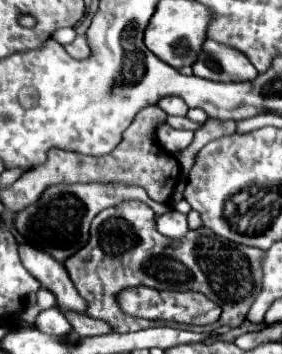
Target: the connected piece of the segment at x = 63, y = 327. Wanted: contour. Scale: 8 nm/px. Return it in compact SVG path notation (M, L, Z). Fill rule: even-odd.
M49 308L39 312L39 316L35 318L35 326L51 336L61 336L61 334L69 334L73 328L71 324L65 320L65 316L57 310L57 308Z

